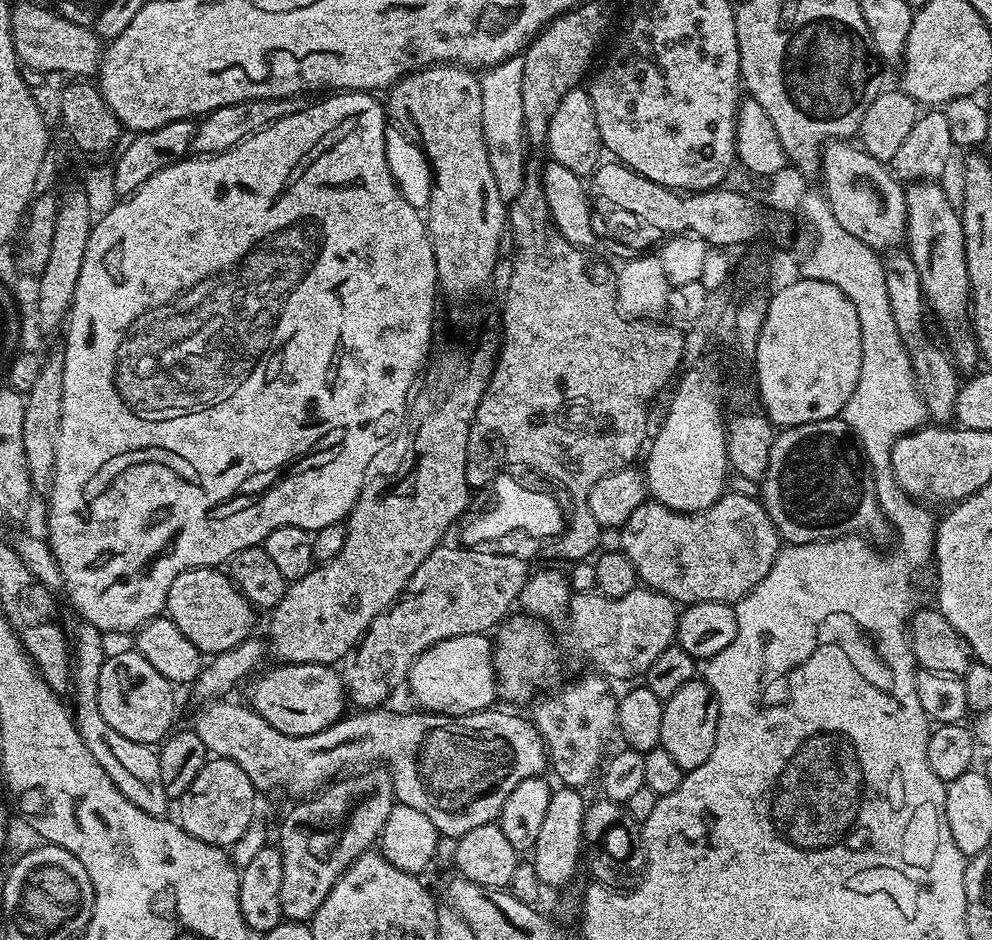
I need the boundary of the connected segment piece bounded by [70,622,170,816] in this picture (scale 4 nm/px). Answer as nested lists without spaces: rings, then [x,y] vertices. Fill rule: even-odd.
[[[77,623],[74,632],[74,663],[70,673],[70,690],[73,691],[71,709],[74,711],[76,729],[90,754],[94,754],[94,762],[106,770],[110,782],[138,806],[138,810],[146,810],[151,816],[164,816],[167,813],[170,797],[166,794],[166,786],[162,786],[162,766],[160,753],[153,745],[142,742],[130,742],[130,738],[122,738],[106,718],[102,718],[102,710],[98,706],[98,674],[102,674],[102,666],[106,659],[104,652],[105,637],[93,624]]]

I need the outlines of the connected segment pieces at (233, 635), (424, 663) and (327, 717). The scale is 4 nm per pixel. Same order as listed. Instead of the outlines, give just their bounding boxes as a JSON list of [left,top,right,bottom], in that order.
[[166,567,257,654],[406,634,497,716],[250,664,346,736]]

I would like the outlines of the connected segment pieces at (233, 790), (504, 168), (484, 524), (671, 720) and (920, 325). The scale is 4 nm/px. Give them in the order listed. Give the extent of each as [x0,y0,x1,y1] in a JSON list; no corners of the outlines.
[[178,758,256,849],[480,55,526,202],[461,472,566,547],[659,678,718,773],[884,250,962,425]]

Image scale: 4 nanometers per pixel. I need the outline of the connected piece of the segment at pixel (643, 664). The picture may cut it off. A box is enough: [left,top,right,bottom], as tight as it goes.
[568,586,677,681]

